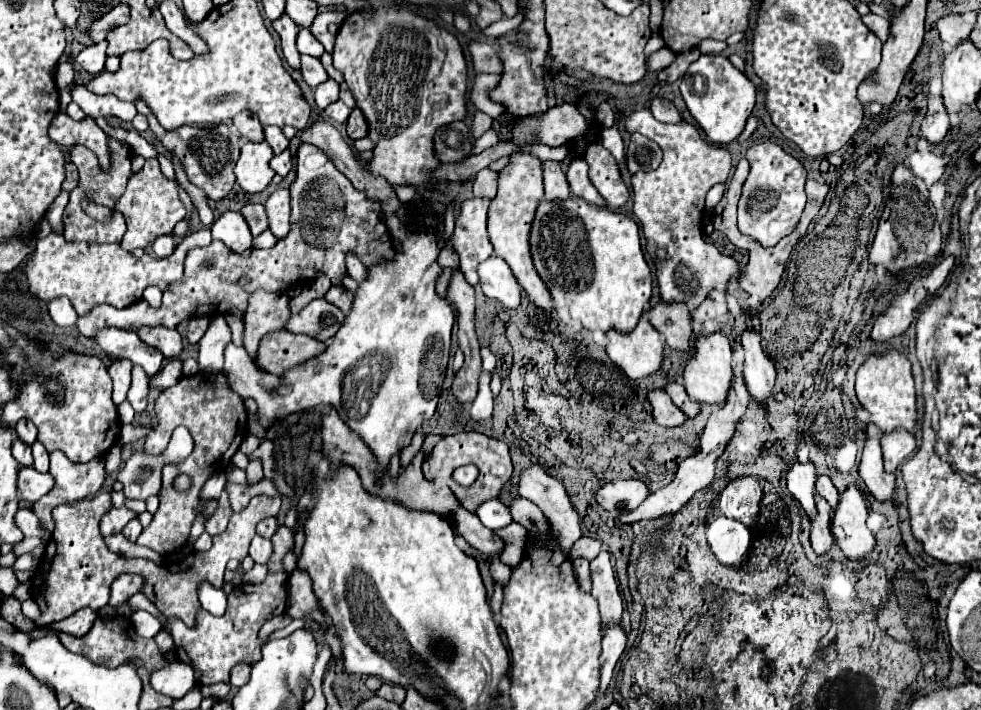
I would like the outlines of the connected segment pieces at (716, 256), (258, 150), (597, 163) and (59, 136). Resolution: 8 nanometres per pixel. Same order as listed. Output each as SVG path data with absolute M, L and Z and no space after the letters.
M648 109L628 115L626 129L638 131L656 141L664 153L656 171L632 175L634 215L642 225L646 251L656 263L660 297L664 303L686 303L690 309L696 309L710 295L710 291L726 291L730 279L740 275L740 263L734 257L720 253L720 249L706 241L702 233L706 193L714 183L728 179L732 169L730 153L724 147L708 145L694 125L686 121L678 125L660 123Z
M266 141L246 143L242 147L242 153L240 153L238 161L236 161L234 173L236 173L238 185L246 193L260 193L260 191L264 191L268 187L268 183L276 175L272 171L272 167L268 165L272 157L274 157L272 147Z
M592 145L584 153L586 163L590 165L590 181L598 193L606 199L612 209L620 209L630 199L630 189L620 177L620 169L614 157L600 145Z
M60 113L50 125L50 139L54 139L58 145L66 145L66 147L84 145L96 153L102 167L110 167L108 135L96 125L96 121L92 117L74 121L68 115Z

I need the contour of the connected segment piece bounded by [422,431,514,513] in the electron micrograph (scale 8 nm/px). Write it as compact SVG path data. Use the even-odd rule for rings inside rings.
M462 431L462 433L456 433L452 437L444 437L436 447L434 447L434 453L430 455L430 459L422 465L422 471L426 475L426 479L430 481L442 481L446 485L450 485L454 497L458 499L458 503L476 513L476 509L482 505L482 501L486 499L496 499L500 497L504 485L510 481L512 477L512 459L510 459L510 449L504 441L498 441L494 437L488 437L484 433L478 433L478 431ZM468 463L474 463L478 469L480 469L480 475L476 479L474 485L470 487L460 487L458 483L452 481L452 471L460 465L468 465Z

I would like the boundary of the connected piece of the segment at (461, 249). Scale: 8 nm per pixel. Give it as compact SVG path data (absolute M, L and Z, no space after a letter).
M488 197L466 199L460 205L460 215L454 233L450 235L450 243L460 257L462 271L470 285L478 283L478 265L494 253L486 231L490 201L492 199Z

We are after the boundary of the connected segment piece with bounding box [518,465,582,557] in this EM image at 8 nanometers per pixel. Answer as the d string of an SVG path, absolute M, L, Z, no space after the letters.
M532 465L532 467L528 467L528 469L522 473L522 477L520 477L520 481L518 481L518 495L520 495L520 497L526 497L526 499L530 499L530 501L534 501L534 503L544 511L546 519L548 519L550 525L552 525L552 531L558 535L558 545L560 545L560 549L564 551L564 555L570 557L574 543L582 537L582 531L580 531L580 517L578 517L578 513L576 513L576 509L572 507L572 503L570 503L570 499L568 499L568 495L566 495L564 485L562 485L558 479L550 477L540 465Z

